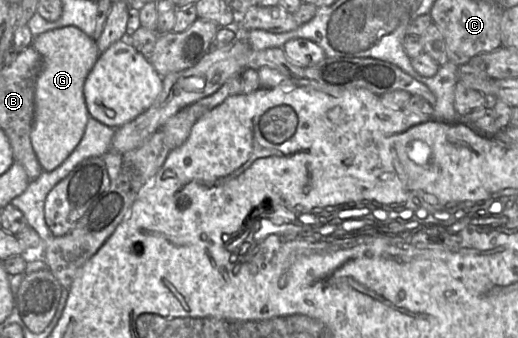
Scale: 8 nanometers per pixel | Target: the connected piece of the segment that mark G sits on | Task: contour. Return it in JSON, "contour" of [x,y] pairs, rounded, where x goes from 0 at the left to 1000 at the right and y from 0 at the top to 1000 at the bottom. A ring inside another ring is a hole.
{"contour":[[[141,77],[81,98],[64,112],[60,136],[81,169],[81,204],[68,260],[60,423],[83,503],[100,506],[131,467],[162,399],[174,349],[162,290],[162,246],[191,169],[191,148],[176,109]]]}

